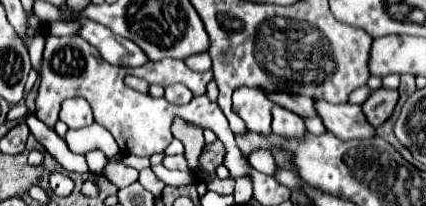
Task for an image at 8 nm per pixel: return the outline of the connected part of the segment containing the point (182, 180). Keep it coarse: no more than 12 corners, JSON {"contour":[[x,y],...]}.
{"contour":[[163,164],[151,170],[169,186],[183,186],[195,180],[191,170],[175,172]]}

